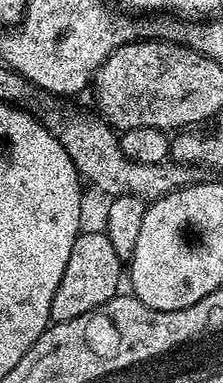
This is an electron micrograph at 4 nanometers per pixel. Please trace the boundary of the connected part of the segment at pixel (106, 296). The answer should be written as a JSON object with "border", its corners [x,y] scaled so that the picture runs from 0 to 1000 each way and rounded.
{"border":[[[363,603],[332,642],[314,642],[314,676],[296,684],[296,705],[278,705],[278,736],[260,736],[260,757],[242,757],[242,778],[224,789],[233,836],[296,841],[314,830],[350,830],[350,820],[386,820],[457,799],[457,789],[493,789],[493,778],[543,760],[538,700],[547,684],[480,606]]]}

